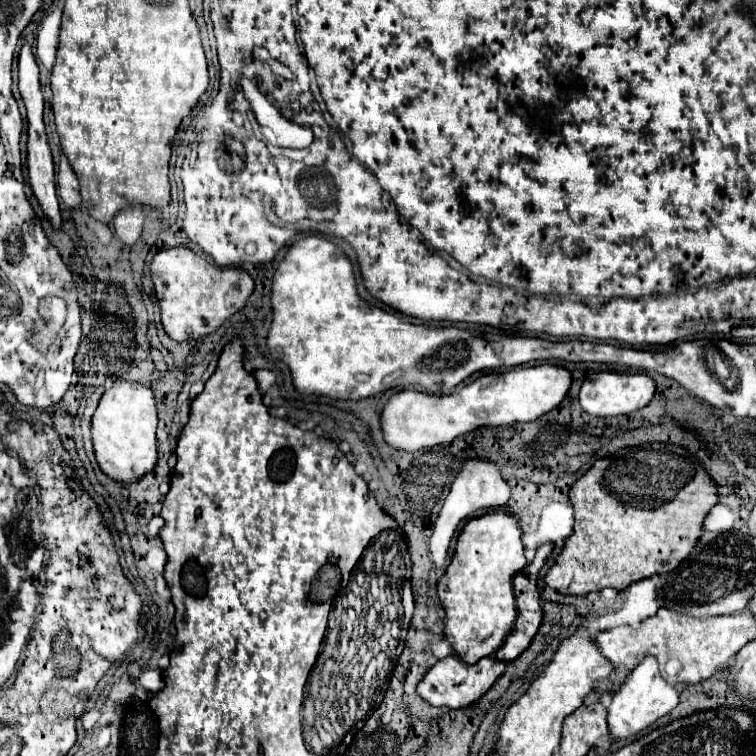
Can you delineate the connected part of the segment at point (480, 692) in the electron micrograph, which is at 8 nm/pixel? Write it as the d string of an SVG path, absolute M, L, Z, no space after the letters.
M457 655L445 657L445 659L437 661L427 671L427 675L419 681L417 693L431 707L465 709L465 707L473 705L475 701L479 701L491 689L491 685L503 675L503 671L505 671L503 663L495 663L495 657L483 657L483 661L477 661L475 665L467 665L463 659L457 659Z

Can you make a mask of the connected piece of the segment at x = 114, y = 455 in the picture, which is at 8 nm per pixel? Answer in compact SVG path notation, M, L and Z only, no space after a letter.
M123 383L103 393L93 413L93 449L101 471L119 483L129 483L153 471L157 463L157 401L143 383Z

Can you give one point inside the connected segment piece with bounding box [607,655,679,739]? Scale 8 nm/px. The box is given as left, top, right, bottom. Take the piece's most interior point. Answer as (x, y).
(645, 696)

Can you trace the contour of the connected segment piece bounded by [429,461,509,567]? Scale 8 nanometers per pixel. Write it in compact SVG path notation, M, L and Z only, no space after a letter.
M465 461L461 473L457 475L457 479L451 485L451 491L439 511L439 517L435 521L435 529L429 541L429 549L431 549L431 559L437 567L443 567L445 557L447 557L447 549L451 543L451 537L457 529L457 525L473 511L479 509L489 509L489 507L501 507L507 505L509 501L509 485L503 481L499 469L489 463L489 461Z

